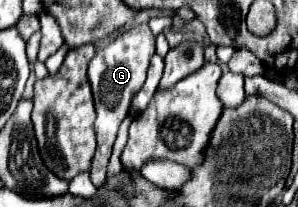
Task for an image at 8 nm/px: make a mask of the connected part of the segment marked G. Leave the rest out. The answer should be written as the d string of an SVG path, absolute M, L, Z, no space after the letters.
M141 23L141 25L135 25L135 27L119 33L109 45L99 47L95 51L95 57L89 63L87 77L89 77L89 83L93 89L93 101L95 101L95 109L97 109L97 119L95 119L97 151L95 151L93 165L91 165L91 181L97 189L103 187L107 181L107 163L111 157L111 147L113 147L117 129L119 129L121 121L127 117L133 95L145 83L149 59L153 57L153 53L155 53L155 37L153 37L149 25Z

